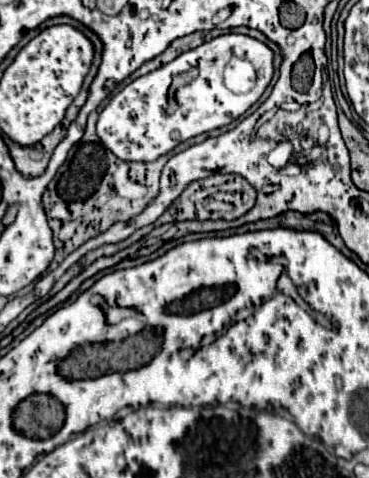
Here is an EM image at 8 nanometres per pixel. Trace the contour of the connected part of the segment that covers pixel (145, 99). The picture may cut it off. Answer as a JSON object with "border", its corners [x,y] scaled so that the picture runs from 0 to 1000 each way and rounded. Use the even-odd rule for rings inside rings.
{"border":[[[618,69],[596,73],[520,107],[493,111],[472,128],[439,136],[434,144],[374,161],[352,178],[341,178],[314,203],[298,207],[298,215],[276,228],[260,262],[260,278],[271,295],[331,337],[417,337],[434,324],[450,324],[455,316],[472,312],[472,303],[531,287],[542,278],[623,262],[634,249],[645,249],[656,236],[667,236],[715,195],[726,182],[737,157],[743,157],[743,136],[737,136],[737,107],[726,94],[667,77],[667,73],[640,73]],[[629,119],[667,119],[683,128],[699,169],[694,182],[661,199],[640,199],[623,186],[612,186],[602,169],[602,149],[612,132]],[[520,140],[537,140],[537,161],[509,178],[488,182],[482,190],[482,228],[477,236],[455,236],[455,186],[466,178],[466,161],[488,157],[499,149],[515,149]]]}

